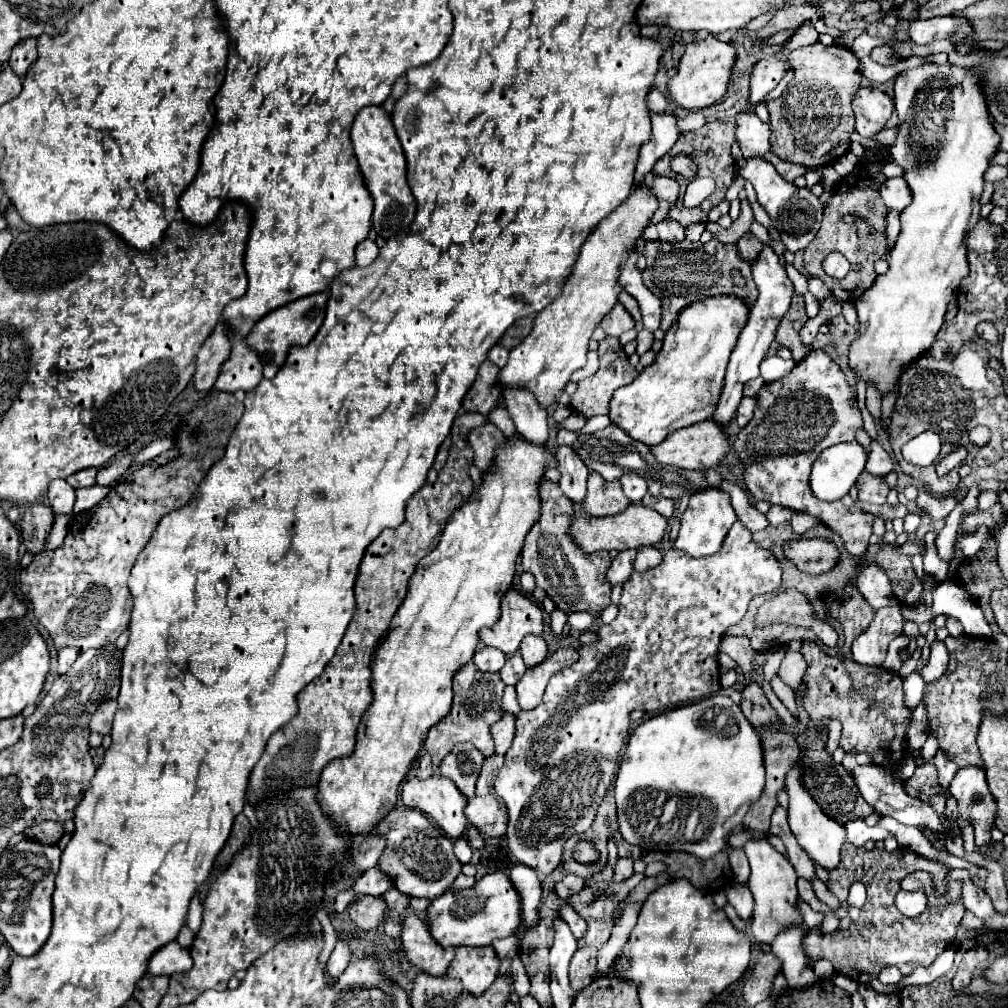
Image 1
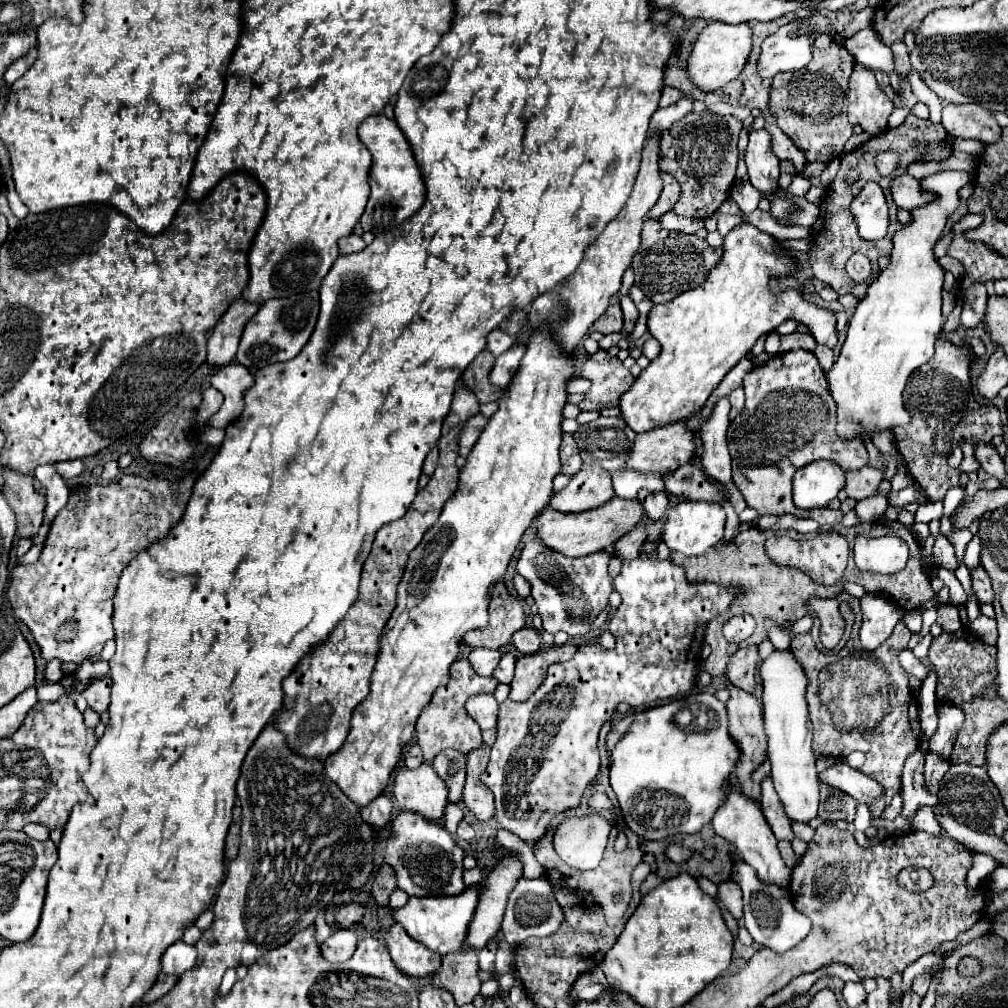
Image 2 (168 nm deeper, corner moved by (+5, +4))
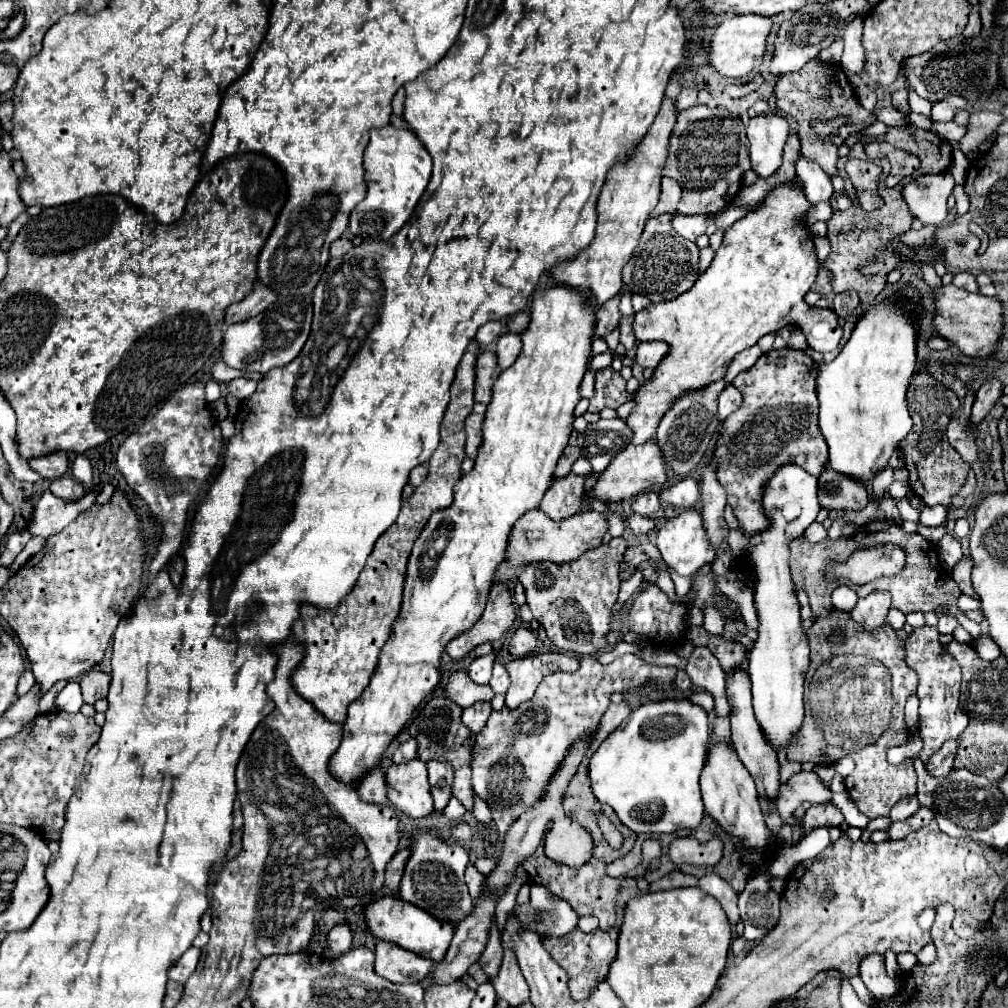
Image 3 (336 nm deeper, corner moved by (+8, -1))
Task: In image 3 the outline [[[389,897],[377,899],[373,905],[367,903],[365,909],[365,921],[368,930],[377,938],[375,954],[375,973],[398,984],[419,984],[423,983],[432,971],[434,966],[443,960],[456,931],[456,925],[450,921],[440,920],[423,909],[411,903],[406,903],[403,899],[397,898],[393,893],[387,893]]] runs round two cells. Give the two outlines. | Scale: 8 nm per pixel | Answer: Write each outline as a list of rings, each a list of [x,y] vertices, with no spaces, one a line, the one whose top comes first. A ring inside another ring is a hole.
[[[387,893],[389,897],[377,899],[373,905],[367,903],[365,909],[365,921],[368,930],[377,940],[391,941],[400,945],[402,949],[413,951],[417,955],[431,959],[436,965],[443,960],[456,931],[456,925],[450,921],[440,920],[423,909],[403,899],[397,898],[393,893]]]
[[[376,941],[374,954],[375,973],[393,983],[423,983],[434,971],[435,964],[431,959],[402,949],[400,945],[391,941]]]

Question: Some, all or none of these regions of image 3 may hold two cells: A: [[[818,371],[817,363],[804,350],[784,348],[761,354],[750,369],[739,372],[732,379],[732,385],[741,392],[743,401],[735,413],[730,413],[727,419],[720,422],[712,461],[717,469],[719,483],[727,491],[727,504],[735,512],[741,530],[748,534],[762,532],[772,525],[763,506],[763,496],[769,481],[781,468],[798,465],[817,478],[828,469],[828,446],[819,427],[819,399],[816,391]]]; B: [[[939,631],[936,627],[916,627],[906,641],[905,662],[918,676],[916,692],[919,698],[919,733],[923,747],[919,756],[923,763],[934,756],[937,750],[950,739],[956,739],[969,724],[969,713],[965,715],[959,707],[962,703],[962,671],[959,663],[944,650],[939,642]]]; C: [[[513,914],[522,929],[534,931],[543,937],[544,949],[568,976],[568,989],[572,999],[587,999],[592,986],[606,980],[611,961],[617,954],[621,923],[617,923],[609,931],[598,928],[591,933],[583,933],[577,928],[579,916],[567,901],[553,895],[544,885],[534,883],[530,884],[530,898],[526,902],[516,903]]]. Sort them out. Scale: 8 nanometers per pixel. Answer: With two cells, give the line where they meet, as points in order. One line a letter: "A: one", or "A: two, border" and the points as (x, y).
A: one
B: one
C: two, border (576, 928), (562, 935), (546, 935), (543, 937)

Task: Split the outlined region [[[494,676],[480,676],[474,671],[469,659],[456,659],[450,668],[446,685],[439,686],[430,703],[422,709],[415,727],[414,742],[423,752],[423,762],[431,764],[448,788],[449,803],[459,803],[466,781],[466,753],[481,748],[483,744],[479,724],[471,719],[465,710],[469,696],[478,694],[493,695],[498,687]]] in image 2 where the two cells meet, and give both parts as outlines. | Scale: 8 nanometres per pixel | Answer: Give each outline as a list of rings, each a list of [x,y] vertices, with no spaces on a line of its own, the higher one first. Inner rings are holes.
[[[460,658],[452,663],[446,685],[439,686],[435,690],[430,703],[422,709],[416,721],[414,742],[422,749],[423,762],[431,764],[435,756],[447,749],[459,750],[465,755],[467,752],[481,748],[483,740],[480,727],[466,712],[466,700],[472,695],[493,695],[498,683],[494,676],[477,674],[469,659]]]
[[[447,749],[435,756],[431,765],[448,788],[449,803],[459,803],[466,781],[466,755]]]

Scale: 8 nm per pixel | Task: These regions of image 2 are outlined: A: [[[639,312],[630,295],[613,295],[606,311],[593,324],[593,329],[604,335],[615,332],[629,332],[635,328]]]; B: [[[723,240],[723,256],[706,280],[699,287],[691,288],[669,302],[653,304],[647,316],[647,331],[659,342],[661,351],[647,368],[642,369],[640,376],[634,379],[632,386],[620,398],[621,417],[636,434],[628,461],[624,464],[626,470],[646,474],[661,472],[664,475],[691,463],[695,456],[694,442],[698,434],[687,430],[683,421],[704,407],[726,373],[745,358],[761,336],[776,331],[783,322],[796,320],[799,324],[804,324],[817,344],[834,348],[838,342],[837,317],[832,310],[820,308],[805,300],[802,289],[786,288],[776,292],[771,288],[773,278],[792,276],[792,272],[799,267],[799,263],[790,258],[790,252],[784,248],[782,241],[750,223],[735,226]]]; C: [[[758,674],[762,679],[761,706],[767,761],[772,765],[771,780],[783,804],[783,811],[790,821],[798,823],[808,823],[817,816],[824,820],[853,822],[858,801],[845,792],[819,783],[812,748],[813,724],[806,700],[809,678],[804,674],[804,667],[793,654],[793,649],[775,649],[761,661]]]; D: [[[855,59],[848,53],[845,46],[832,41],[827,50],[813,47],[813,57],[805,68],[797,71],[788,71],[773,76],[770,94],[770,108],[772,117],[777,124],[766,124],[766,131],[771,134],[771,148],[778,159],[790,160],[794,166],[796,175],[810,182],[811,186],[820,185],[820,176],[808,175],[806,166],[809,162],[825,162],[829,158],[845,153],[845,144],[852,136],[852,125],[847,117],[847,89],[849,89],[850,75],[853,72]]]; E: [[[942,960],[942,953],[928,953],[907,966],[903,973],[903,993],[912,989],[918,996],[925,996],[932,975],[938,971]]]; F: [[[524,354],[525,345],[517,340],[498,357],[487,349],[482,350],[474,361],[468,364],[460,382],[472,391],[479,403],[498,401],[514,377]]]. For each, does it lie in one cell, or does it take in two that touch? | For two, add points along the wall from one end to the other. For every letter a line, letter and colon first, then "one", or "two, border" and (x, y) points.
A: two, border (619, 295), (622, 313), (623, 331)
B: two, border (682, 422), (673, 421), (652, 427), (636, 435)
C: two, border (820, 784), (818, 786), (818, 815)
D: two, border (775, 124), (803, 151), (809, 161)
E: two, border (931, 975), (916, 975), (911, 980), (911, 988)
F: two, border (495, 357), (488, 379), (502, 391)

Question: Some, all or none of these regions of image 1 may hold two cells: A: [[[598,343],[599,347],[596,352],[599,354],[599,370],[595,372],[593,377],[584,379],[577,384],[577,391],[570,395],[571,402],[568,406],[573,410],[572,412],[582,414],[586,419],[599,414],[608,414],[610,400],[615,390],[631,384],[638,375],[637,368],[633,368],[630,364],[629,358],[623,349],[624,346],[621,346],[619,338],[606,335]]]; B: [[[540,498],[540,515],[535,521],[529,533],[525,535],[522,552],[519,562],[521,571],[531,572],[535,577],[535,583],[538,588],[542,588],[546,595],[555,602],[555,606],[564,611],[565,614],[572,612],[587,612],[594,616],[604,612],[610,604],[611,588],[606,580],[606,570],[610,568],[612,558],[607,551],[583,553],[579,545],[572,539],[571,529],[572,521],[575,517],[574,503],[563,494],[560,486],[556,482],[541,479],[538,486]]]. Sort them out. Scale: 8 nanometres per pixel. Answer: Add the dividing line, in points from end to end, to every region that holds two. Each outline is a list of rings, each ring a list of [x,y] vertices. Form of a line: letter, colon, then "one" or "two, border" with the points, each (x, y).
A: one
B: one

